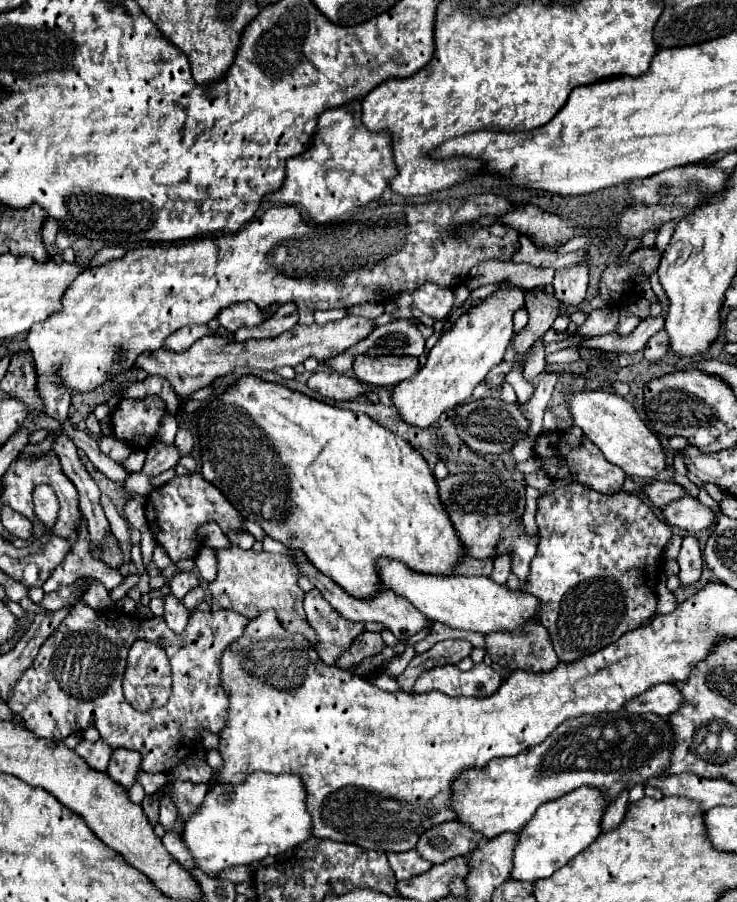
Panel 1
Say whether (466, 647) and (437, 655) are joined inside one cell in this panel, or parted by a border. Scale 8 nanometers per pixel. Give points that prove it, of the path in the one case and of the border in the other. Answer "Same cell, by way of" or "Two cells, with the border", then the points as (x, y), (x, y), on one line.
Same cell, by way of (451, 651)

